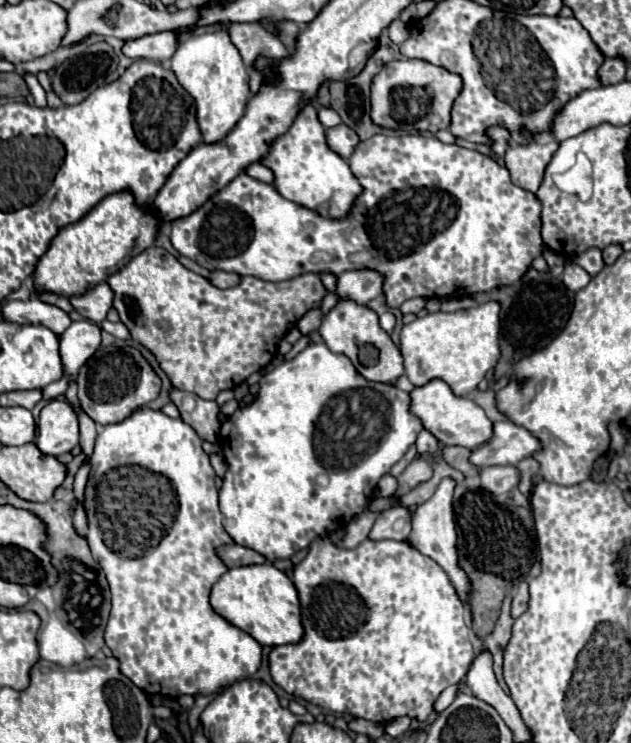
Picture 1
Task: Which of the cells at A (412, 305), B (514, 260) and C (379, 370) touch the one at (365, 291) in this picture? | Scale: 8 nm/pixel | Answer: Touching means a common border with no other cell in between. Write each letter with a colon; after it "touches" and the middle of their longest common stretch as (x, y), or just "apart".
A: apart
B: touches (375, 271)
C: touches (353, 301)

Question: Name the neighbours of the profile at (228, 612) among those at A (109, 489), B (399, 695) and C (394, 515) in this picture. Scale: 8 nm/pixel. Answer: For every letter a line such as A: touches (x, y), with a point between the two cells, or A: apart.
A: touches (213, 606)
B: touches (301, 619)
C: apart

